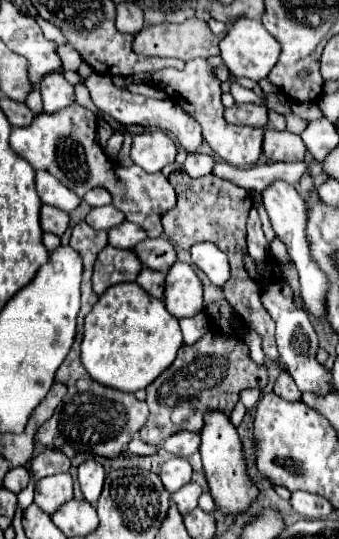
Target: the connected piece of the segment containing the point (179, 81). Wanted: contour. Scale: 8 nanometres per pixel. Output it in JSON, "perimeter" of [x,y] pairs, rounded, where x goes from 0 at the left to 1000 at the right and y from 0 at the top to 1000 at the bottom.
{"perimeter":[[[572,109],[555,113],[537,132],[525,128],[478,128],[442,135],[442,158],[478,165],[513,191],[525,191],[560,217],[578,217],[578,224],[596,236],[602,262],[643,284],[667,302],[696,306],[696,310],[737,310],[761,299],[773,284],[773,254],[791,239],[779,232],[773,239],[737,239],[737,236],[708,236],[708,232],[678,232],[661,221],[661,195],[655,195],[655,169],[649,169],[649,150],[625,139],[625,128],[614,124],[608,109]]]}

